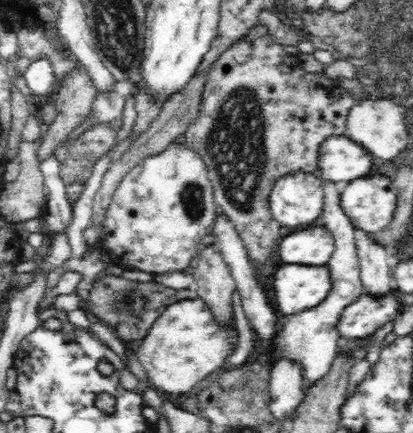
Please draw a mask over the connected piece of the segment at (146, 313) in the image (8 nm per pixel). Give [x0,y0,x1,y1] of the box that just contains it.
[84,277,197,343]

